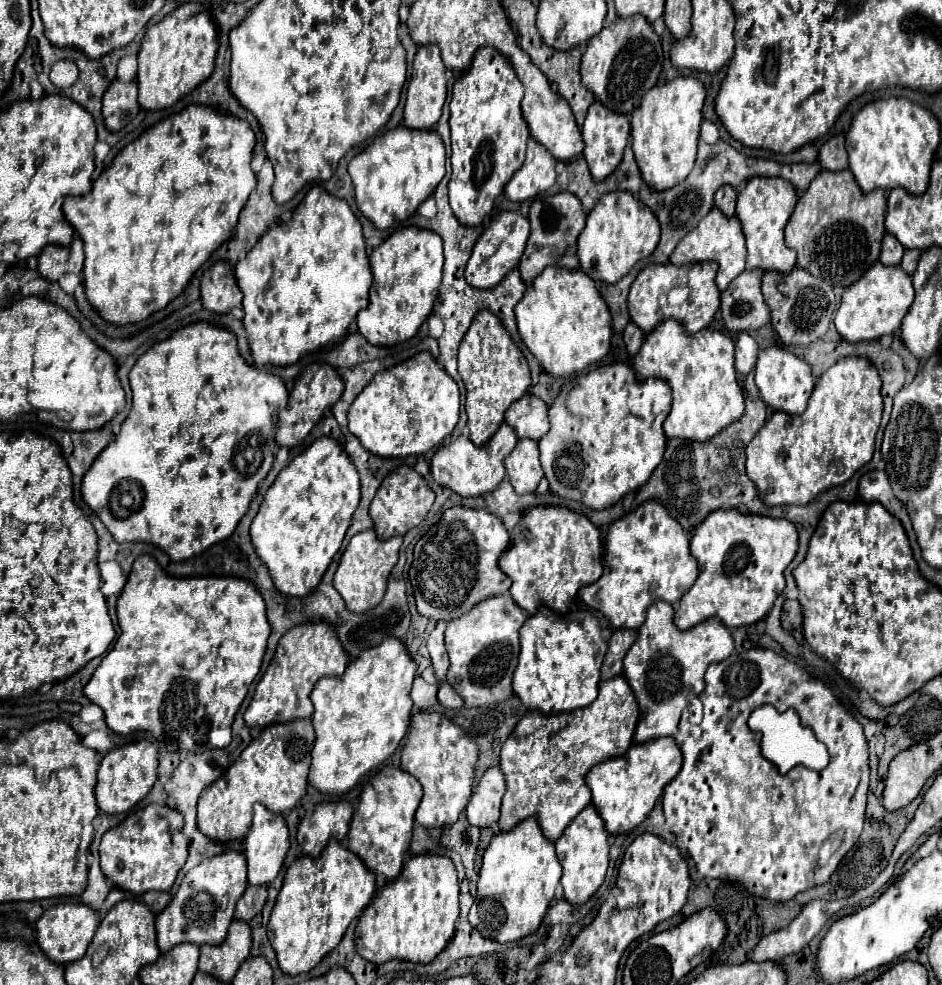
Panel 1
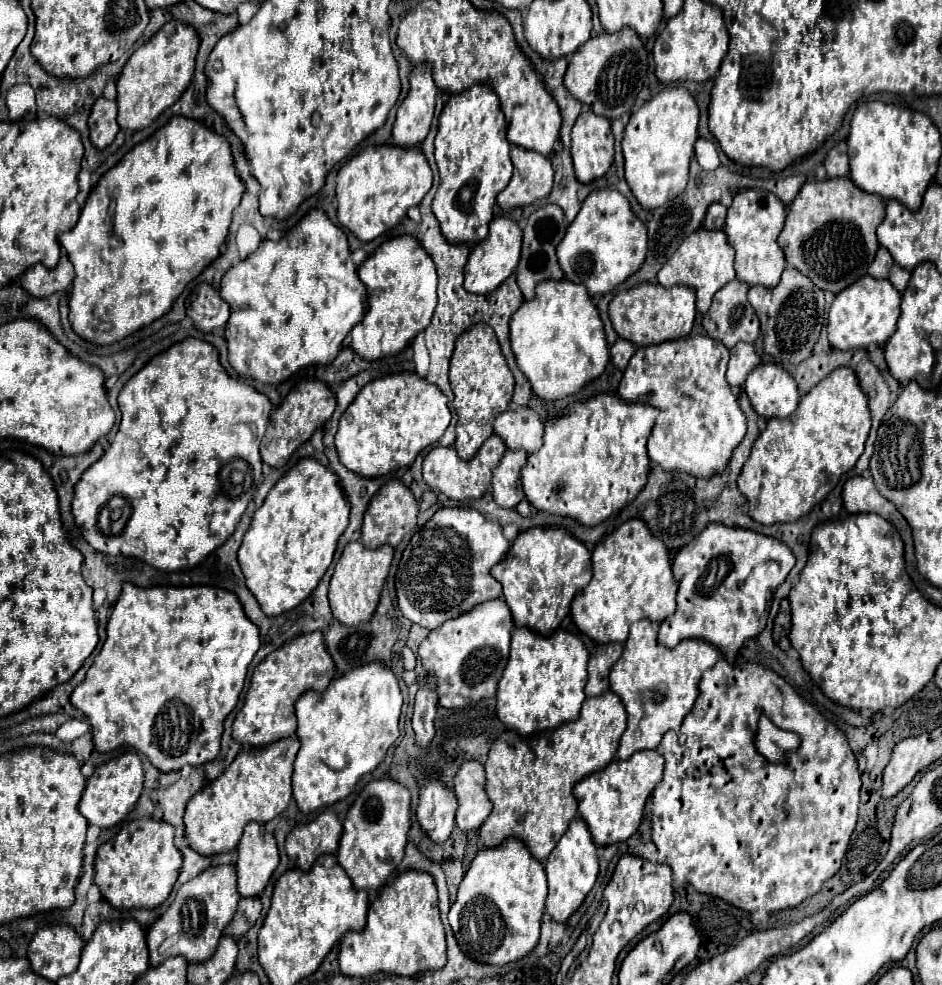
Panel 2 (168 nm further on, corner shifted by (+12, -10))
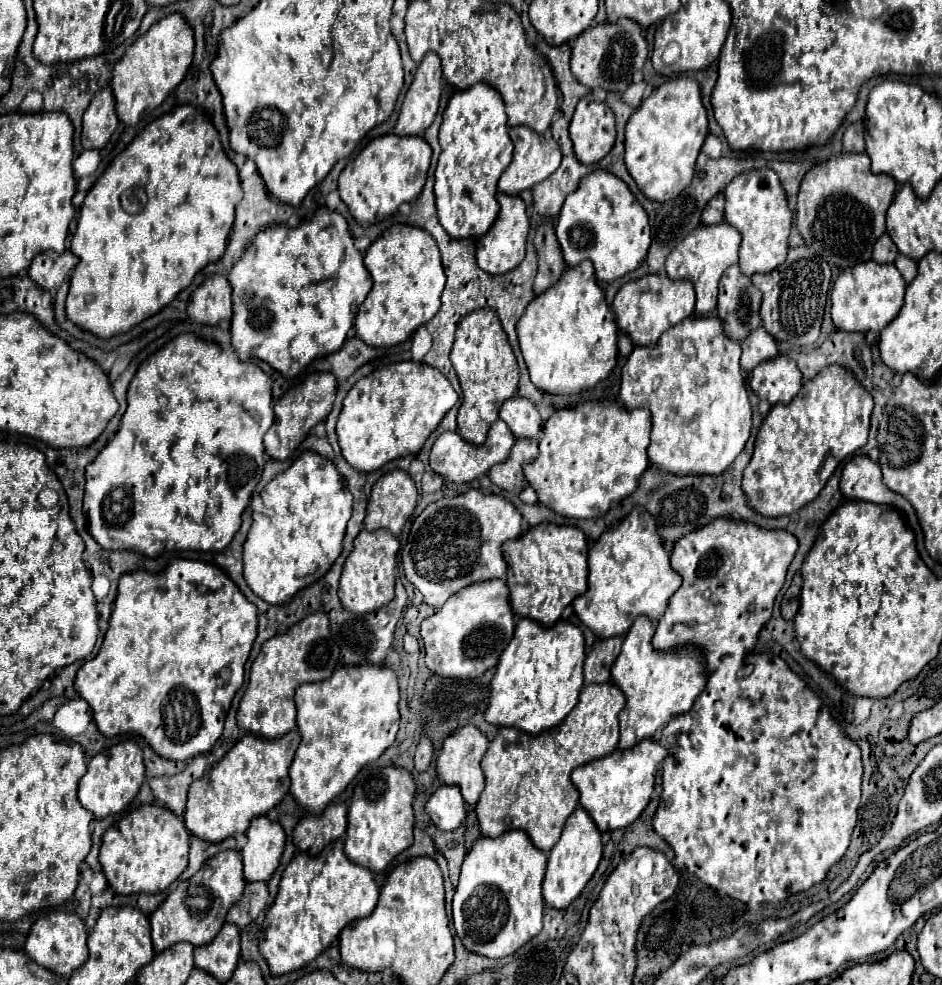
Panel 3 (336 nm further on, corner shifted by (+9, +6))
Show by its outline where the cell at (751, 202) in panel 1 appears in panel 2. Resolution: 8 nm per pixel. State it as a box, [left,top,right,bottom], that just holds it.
[725,190,785,288]

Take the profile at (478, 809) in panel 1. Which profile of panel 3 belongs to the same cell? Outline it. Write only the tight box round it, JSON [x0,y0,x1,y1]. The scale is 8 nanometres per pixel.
[436,724,488,804]

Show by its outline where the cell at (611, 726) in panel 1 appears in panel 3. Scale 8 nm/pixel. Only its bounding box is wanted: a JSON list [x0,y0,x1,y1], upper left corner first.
[476,682,626,852]

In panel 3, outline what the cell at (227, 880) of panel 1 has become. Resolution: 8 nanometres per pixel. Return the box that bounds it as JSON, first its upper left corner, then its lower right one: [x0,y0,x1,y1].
[150,850,246,952]

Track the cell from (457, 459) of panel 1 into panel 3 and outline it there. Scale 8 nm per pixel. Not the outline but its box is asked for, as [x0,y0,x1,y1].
[430,420,514,484]

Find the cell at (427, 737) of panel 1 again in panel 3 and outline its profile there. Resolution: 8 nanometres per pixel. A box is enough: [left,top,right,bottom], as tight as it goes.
[426,786,468,830]

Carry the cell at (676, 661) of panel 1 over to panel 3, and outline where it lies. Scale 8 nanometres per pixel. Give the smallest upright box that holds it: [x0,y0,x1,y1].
[612,616,706,750]

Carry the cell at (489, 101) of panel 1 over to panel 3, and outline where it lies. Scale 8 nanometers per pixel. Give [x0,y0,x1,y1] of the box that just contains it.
[434,84,514,240]

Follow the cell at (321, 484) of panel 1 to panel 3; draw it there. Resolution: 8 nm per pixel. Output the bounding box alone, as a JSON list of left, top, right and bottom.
[244,452,352,604]

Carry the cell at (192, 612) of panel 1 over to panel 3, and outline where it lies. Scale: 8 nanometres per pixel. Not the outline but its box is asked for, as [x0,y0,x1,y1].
[74,560,258,760]

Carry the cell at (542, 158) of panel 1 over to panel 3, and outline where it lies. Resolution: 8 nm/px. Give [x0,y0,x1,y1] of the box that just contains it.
[498,126,562,194]

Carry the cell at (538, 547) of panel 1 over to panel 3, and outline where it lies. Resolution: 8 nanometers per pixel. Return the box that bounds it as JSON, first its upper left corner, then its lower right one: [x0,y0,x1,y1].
[502,524,588,626]

